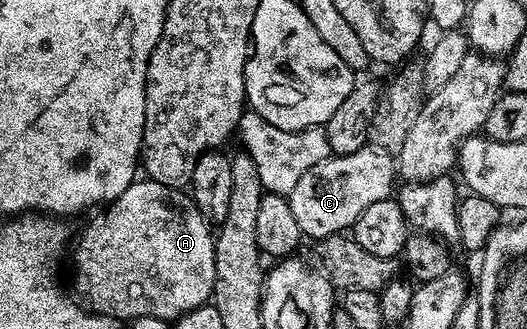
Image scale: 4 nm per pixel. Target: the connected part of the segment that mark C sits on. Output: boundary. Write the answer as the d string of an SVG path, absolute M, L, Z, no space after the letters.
M365 147L350 155L329 155L322 163L310 167L310 171L294 183L294 191L286 196L301 234L305 238L319 239L351 230L352 224L358 215L362 215L362 211L366 211L366 207L389 200L392 180L395 182L397 177L393 154Z

